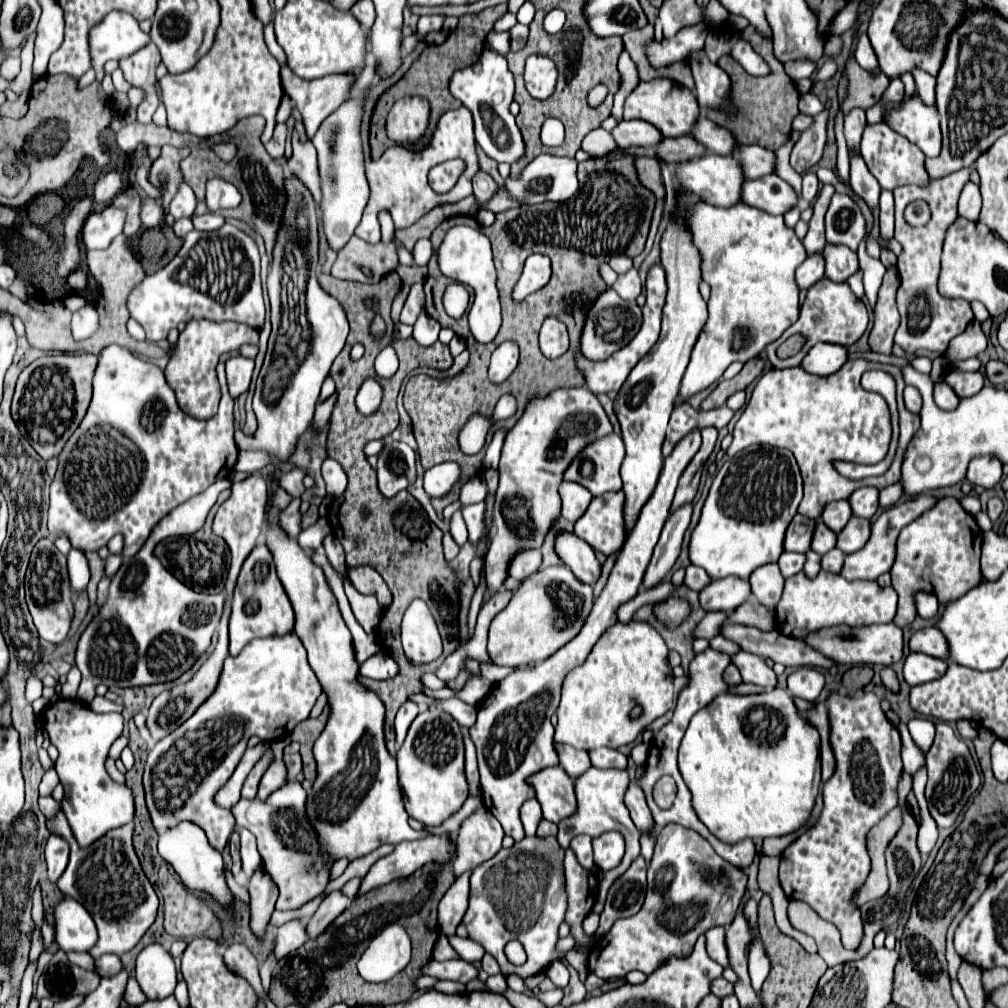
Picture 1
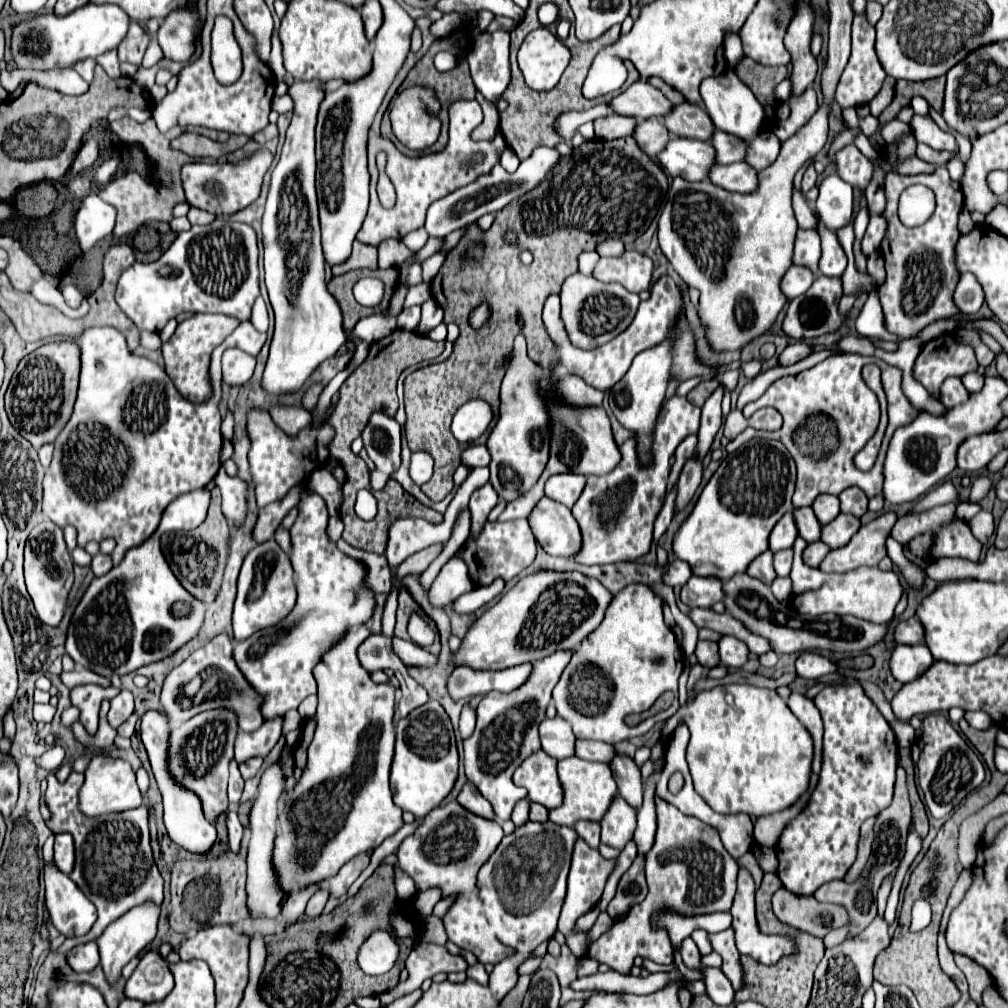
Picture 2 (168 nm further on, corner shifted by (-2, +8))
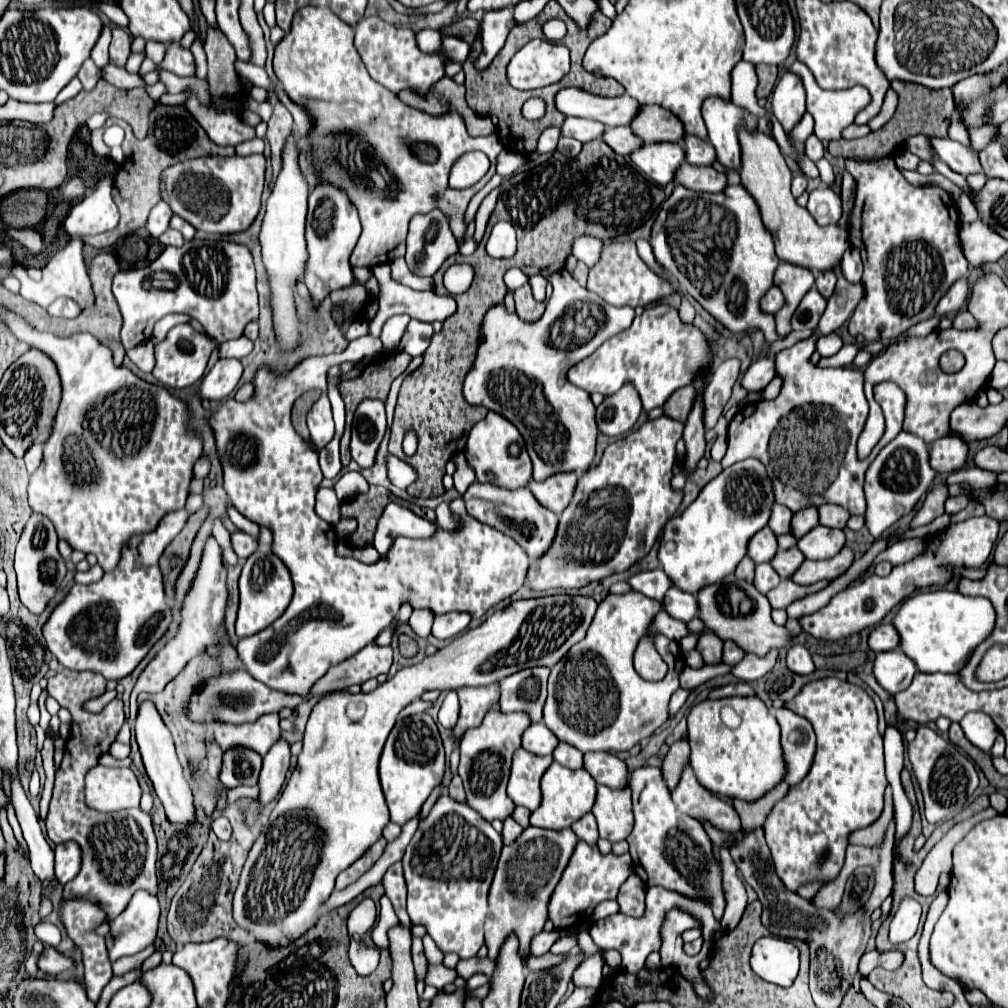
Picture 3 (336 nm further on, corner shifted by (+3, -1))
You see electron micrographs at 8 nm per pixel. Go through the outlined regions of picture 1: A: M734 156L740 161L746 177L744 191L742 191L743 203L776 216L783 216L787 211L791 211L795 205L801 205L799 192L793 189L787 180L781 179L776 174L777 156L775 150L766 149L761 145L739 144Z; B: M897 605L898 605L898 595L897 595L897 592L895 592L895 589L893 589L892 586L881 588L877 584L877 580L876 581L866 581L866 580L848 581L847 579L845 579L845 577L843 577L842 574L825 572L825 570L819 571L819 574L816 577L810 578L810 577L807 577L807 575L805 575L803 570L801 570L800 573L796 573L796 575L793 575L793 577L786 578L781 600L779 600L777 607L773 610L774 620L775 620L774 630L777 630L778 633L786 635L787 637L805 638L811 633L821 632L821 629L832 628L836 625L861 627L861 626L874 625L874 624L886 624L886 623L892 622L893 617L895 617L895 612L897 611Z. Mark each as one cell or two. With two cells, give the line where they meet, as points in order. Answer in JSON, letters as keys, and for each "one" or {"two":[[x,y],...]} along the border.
{"A":{"two":[[775,174],[771,173],[759,178],[746,180]]},"B":"one"}

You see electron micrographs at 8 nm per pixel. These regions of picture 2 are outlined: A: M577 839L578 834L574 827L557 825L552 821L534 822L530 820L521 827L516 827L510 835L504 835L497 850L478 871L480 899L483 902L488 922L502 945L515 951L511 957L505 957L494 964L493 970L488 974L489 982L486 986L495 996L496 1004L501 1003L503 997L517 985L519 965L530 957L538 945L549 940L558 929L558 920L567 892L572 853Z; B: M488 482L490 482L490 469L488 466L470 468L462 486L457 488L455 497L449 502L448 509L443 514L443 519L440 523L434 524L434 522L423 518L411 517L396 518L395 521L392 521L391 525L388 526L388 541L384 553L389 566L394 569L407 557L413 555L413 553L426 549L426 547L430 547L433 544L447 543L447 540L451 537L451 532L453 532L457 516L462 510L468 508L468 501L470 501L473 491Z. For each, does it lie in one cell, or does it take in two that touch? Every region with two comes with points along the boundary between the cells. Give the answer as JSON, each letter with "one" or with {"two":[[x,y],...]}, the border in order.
{"A":"one","B":"one"}

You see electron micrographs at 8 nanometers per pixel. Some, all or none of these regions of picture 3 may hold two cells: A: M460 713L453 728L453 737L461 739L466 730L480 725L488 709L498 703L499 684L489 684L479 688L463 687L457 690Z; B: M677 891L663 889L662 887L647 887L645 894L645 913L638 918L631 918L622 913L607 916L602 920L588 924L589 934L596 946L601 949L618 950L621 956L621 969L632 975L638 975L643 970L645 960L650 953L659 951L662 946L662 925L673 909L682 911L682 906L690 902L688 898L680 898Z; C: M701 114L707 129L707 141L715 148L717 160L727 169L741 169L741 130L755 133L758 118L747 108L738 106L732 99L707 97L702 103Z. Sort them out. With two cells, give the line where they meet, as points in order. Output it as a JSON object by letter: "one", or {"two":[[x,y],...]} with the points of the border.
{"A":"one","B":"one","C":"one"}

